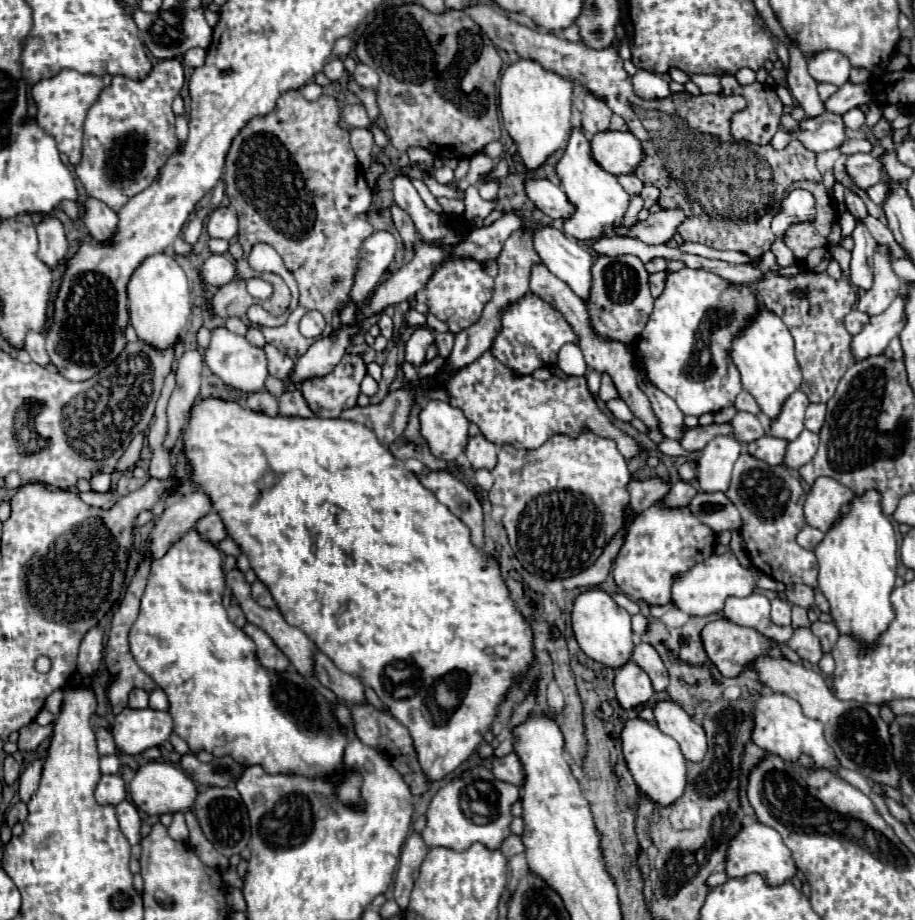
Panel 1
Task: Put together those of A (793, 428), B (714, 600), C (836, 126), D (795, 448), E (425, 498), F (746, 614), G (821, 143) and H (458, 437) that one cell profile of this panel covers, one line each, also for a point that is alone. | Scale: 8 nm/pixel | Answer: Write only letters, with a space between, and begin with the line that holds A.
A
B
C G
D
E
F
H

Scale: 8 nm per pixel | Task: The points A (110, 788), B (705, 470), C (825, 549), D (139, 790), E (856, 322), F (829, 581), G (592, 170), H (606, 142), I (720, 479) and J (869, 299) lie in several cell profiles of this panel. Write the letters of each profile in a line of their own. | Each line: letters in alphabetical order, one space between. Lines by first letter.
A
B I
C F
D
E
G
H
J

